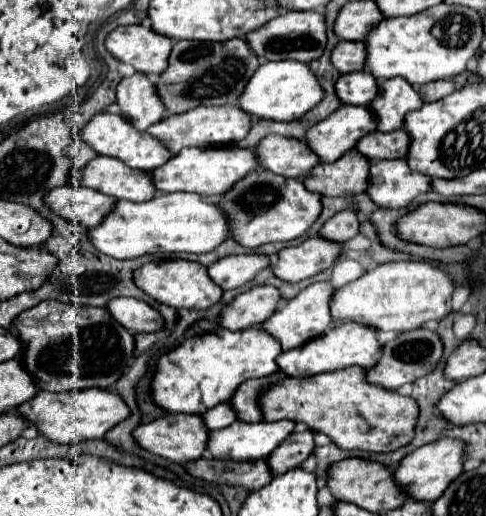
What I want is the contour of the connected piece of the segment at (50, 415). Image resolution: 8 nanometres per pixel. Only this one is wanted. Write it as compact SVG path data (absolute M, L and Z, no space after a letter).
M40 390L36 398L30 402L24 402L16 408L22 416L26 416L40 434L50 438L58 444L70 444L70 442L82 442L86 438L102 438L108 430L112 430L116 424L126 420L130 416L130 408L122 400L120 394L110 390L78 390L78 392L60 392L52 394L46 390Z

